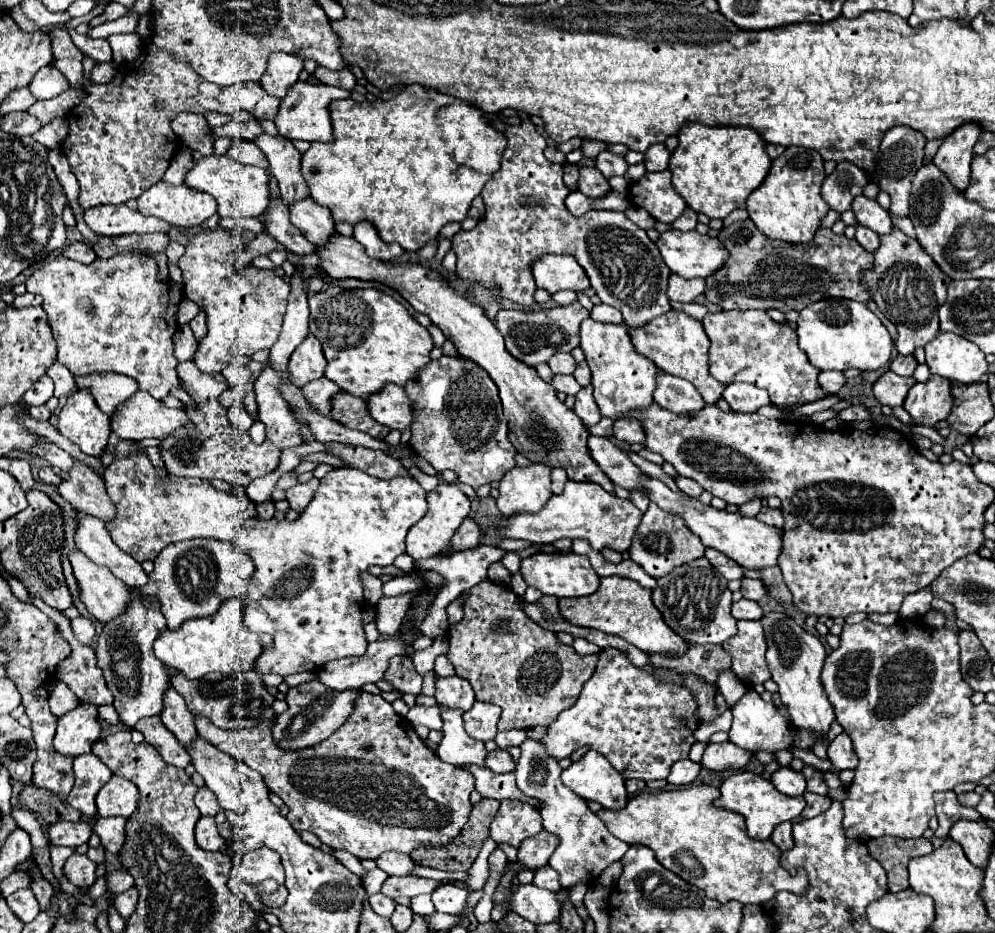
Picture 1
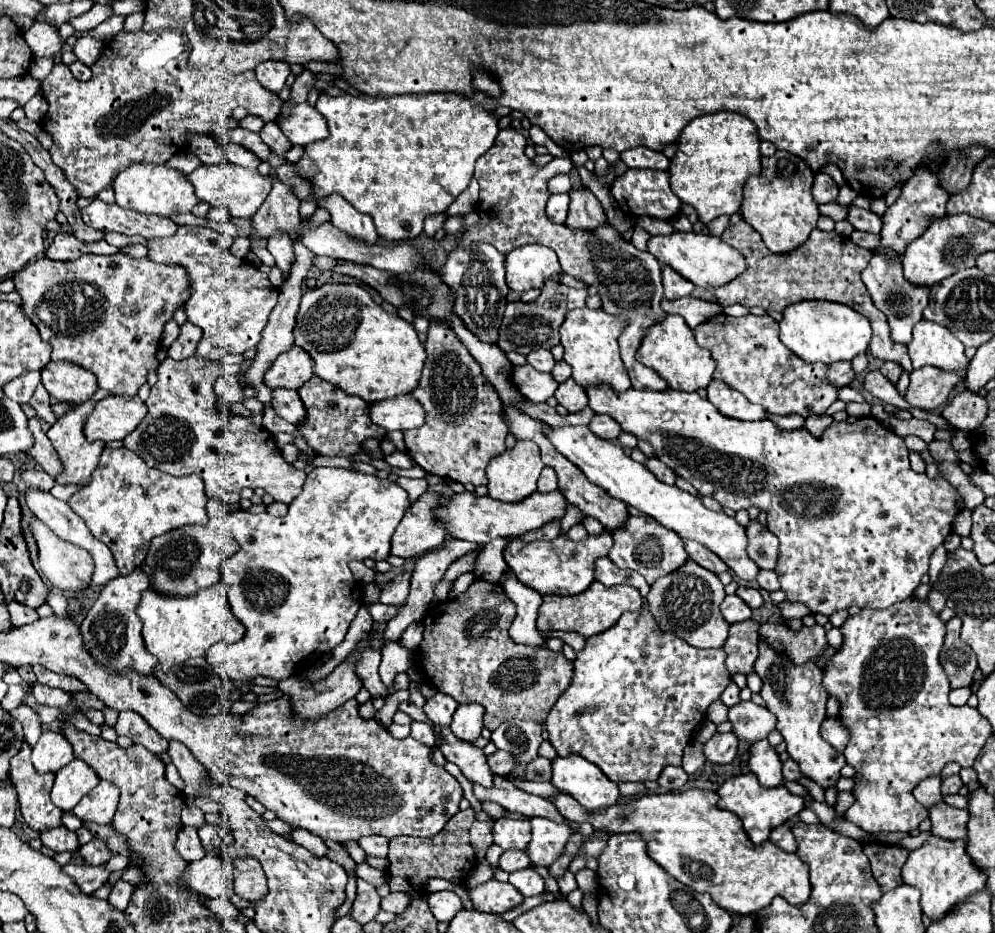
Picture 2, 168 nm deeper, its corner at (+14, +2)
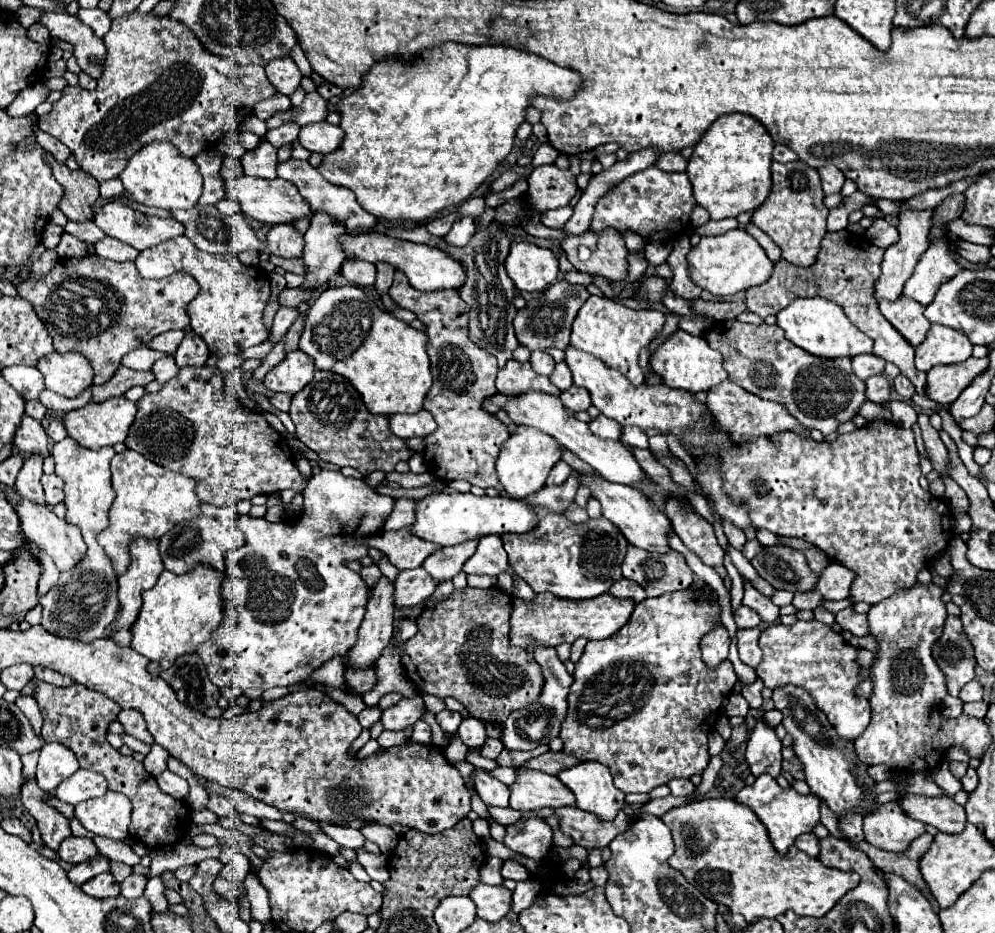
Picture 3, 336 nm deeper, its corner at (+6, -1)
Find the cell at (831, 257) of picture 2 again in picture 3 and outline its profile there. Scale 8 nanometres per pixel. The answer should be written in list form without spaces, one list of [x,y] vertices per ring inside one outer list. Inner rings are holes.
[[[847,229],[837,231],[837,233],[829,231],[821,243],[821,251],[819,251],[815,265],[811,265],[809,269],[803,269],[803,267],[797,267],[785,259],[775,263],[773,275],[769,277],[769,281],[759,287],[749,289],[745,301],[747,301],[749,311],[761,315],[763,319],[767,315],[777,315],[781,309],[785,309],[797,297],[825,297],[825,299],[839,303],[845,309],[851,323],[859,331],[865,331],[875,341],[873,353],[889,363],[895,363],[899,367],[901,375],[905,375],[915,385],[915,391],[919,395],[925,395],[927,375],[917,371],[917,367],[913,363],[915,349],[881,315],[877,301],[873,297],[873,285],[881,273],[881,261],[883,261],[883,249],[873,245],[867,237],[861,237],[857,233],[853,235]]]

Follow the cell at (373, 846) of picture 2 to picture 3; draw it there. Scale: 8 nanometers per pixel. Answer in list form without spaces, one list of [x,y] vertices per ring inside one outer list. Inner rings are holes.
[[[365,825],[365,829],[361,829],[363,837],[377,843],[383,855],[389,855],[395,845],[397,845],[397,835],[393,833],[391,827],[383,827],[383,825]]]

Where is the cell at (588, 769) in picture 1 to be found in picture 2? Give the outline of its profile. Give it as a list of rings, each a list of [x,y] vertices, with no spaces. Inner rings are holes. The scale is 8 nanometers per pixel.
[[[571,754],[565,758],[557,756],[553,760],[551,782],[561,792],[573,796],[589,812],[599,812],[619,800],[617,784],[609,782],[599,766],[579,754]]]

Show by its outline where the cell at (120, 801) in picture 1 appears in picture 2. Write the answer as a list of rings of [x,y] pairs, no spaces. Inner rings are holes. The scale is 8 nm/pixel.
[[[101,780],[81,802],[73,808],[75,816],[95,824],[111,824],[119,804],[119,790],[111,782]]]

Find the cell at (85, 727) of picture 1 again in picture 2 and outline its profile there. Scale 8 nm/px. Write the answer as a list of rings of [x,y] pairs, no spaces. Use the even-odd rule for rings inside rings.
[[[47,730],[33,746],[33,766],[37,772],[57,772],[73,758],[73,748],[61,732]]]

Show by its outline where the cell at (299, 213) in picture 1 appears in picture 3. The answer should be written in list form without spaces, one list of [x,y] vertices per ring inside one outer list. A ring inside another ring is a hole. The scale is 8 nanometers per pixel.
[[[377,231],[363,233],[357,237],[345,233],[341,237],[341,245],[343,245],[347,255],[355,255],[357,259],[363,259],[369,263],[379,263],[379,261],[391,263],[395,269],[403,271],[407,275],[409,283],[419,291],[441,291],[441,289],[455,289],[457,291],[465,283],[465,269],[459,265],[459,261],[449,257],[445,251],[429,247],[429,245],[393,239],[393,237],[387,237],[387,235],[377,233]]]

